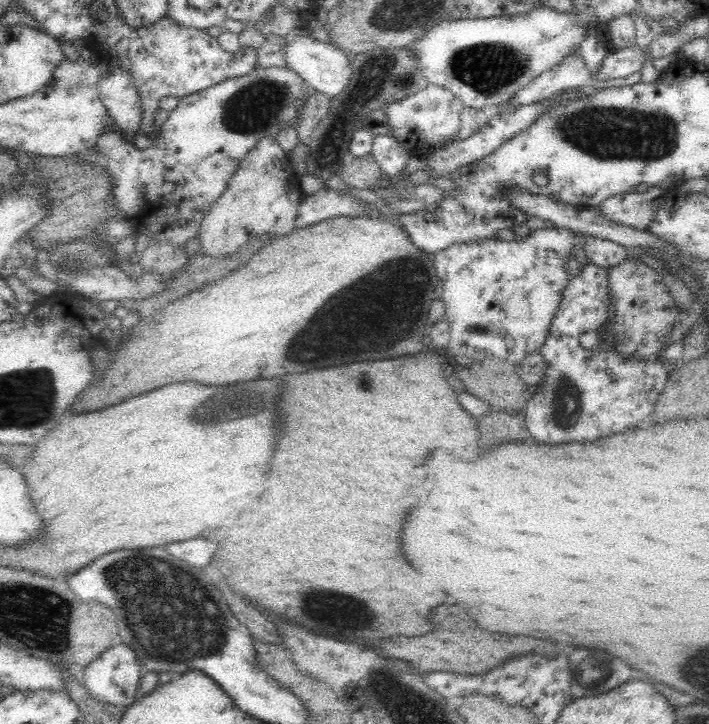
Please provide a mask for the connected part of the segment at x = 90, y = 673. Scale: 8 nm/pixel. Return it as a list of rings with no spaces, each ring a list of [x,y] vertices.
[[[127,644],[114,645],[84,667],[82,685],[98,702],[122,708],[129,707],[137,698],[136,690],[138,690],[140,678],[146,671],[146,668],[142,668],[144,664],[146,662],[140,662],[136,658],[131,646]]]

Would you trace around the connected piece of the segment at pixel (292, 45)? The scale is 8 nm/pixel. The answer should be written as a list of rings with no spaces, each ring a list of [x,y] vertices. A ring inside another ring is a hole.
[[[291,35],[286,37],[284,59],[289,69],[297,72],[305,80],[306,85],[319,93],[336,96],[338,92],[342,92],[342,88],[348,86],[351,74],[350,55],[333,43],[318,41],[309,35]]]

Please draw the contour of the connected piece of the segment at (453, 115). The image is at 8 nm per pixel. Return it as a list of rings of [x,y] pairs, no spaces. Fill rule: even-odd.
[[[428,84],[427,87],[400,102],[386,103],[384,112],[388,115],[388,122],[394,137],[411,154],[412,157],[424,157],[433,143],[444,142],[452,138],[460,128],[461,112],[465,104],[450,90]]]

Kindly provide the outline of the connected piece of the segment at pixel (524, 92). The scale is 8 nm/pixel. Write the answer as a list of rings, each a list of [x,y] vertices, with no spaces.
[[[576,51],[576,55],[570,55],[566,57],[561,63],[555,68],[550,68],[548,71],[543,72],[540,76],[537,76],[530,84],[521,88],[516,95],[505,104],[502,104],[497,108],[498,113],[506,113],[515,109],[518,106],[532,106],[532,104],[542,104],[543,102],[548,102],[548,100],[553,100],[560,94],[560,92],[567,90],[568,88],[590,88],[595,91],[605,90],[610,87],[623,87],[637,84],[640,81],[640,72],[634,73],[628,78],[609,78],[608,80],[596,80],[594,76],[590,75],[590,71],[586,69],[584,61],[579,51]]]

